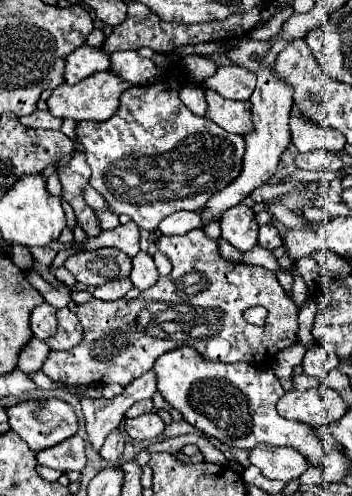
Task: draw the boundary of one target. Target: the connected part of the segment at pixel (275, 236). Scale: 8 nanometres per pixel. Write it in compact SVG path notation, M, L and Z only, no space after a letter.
M268 222L264 226L260 226L260 236L258 236L258 244L268 248L268 250L274 250L274 248L280 248L282 246L282 238L280 238L280 232L278 228Z

